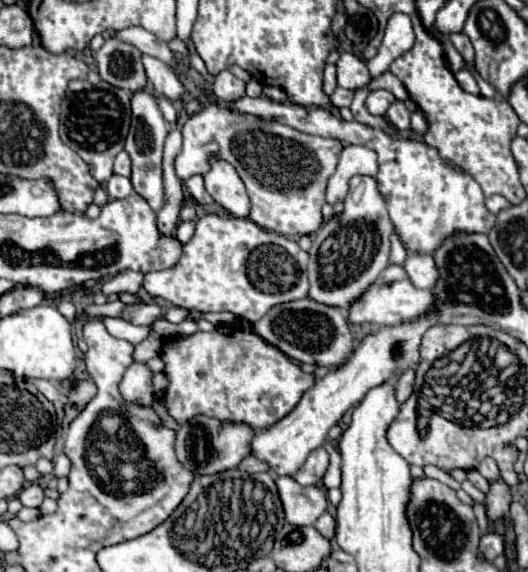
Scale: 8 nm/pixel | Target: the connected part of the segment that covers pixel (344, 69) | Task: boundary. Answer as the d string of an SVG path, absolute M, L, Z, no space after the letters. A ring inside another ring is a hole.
M342 52L336 68L338 68L338 86L342 86L342 88L358 90L370 82L366 62L356 58L354 54Z

